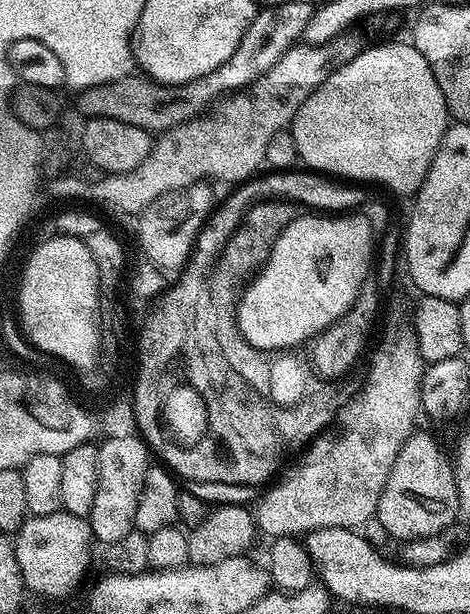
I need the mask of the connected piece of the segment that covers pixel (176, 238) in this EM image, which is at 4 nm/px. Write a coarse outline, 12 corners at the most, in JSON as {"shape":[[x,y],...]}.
{"shape":[[205,183],[163,195],[136,218],[157,269],[184,270],[215,208]]}

